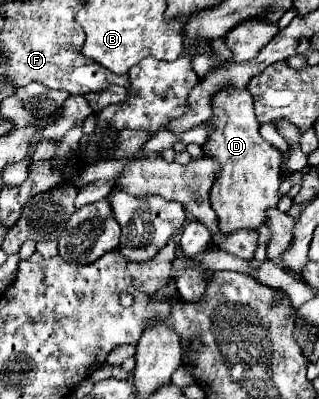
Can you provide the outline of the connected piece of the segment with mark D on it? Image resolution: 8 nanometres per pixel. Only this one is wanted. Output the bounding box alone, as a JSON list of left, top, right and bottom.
[203,90,281,234]

